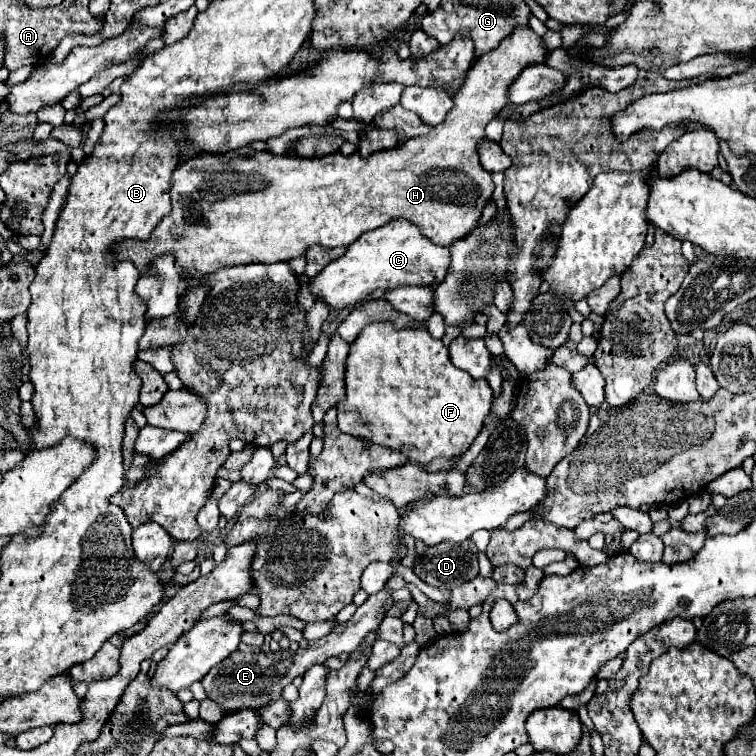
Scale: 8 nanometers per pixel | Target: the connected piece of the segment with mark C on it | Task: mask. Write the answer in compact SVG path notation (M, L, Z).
M394 221L392 225L380 227L372 233L364 233L364 237L358 237L352 245L348 245L342 257L332 261L328 267L324 267L324 271L320 271L310 281L310 293L314 299L322 299L328 307L344 309L364 301L376 289L396 289L402 285L438 285L444 281L448 267L450 267L448 249L432 245L432 241L428 241L426 237L420 237L416 225L408 225L406 221Z

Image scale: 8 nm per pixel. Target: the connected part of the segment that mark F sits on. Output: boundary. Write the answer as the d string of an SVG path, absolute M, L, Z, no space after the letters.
M392 323L366 325L350 345L346 359L346 397L336 405L338 427L362 441L372 441L404 453L410 461L422 465L434 457L456 457L468 451L482 429L484 417L492 405L492 389L484 379L472 379L456 369L448 357L448 347L432 339L426 327L394 329Z

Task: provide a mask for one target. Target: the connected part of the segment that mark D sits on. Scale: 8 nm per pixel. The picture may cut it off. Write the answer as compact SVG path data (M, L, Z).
M462 541L460 545L436 545L430 547L422 557L416 559L414 573L428 585L438 589L454 589L478 577L478 549L470 541Z

